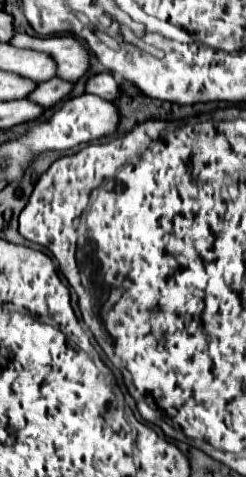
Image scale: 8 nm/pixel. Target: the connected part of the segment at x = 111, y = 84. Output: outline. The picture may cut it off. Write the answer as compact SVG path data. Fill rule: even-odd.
M97 73L97 75L89 77L89 81L85 85L85 93L99 95L101 99L113 101L119 95L119 85L115 83L111 73Z

